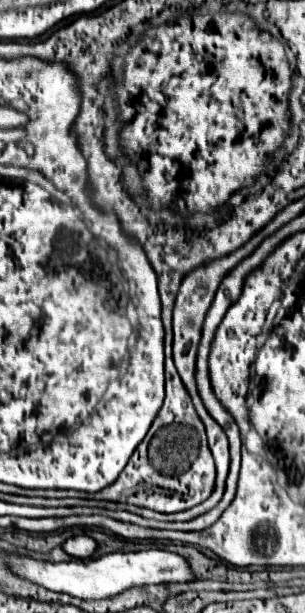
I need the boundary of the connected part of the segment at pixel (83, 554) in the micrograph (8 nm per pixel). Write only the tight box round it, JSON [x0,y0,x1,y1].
[62,536,98,560]

